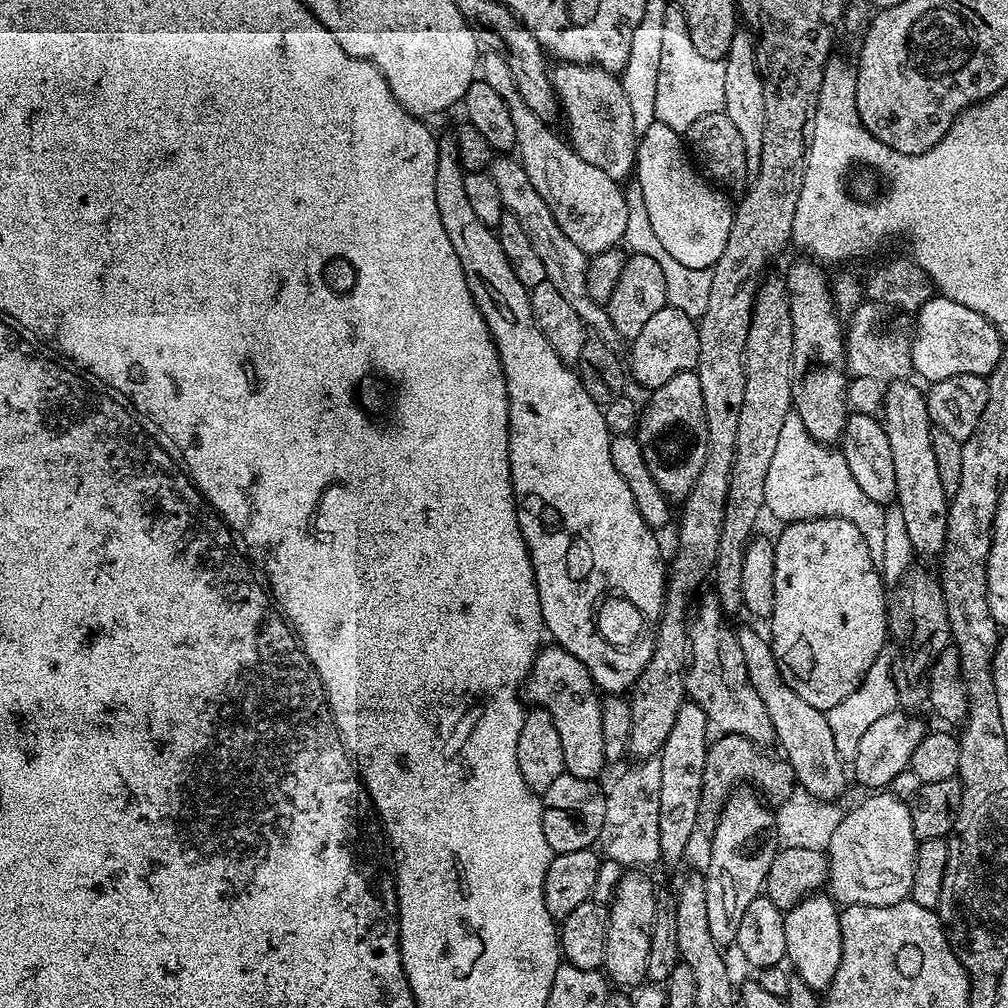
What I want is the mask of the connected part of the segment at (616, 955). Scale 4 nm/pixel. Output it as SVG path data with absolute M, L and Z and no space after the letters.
M644 870L625 871L624 877L618 882L614 890L612 903L607 905L608 910L608 937L606 938L606 958L603 971L613 985L624 990L632 990L648 980L646 974L646 958L650 954L650 938L654 926L654 902L656 901L657 885L652 885L652 880Z

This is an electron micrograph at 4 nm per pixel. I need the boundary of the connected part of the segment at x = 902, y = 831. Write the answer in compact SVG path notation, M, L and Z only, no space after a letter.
M880 790L868 794L857 808L843 813L842 820L830 837L826 849L828 857L827 891L837 905L894 906L909 899L914 882L917 838L910 807L893 796L891 791Z

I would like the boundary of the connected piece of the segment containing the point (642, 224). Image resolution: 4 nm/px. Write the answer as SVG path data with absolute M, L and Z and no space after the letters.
M635 180L629 181L624 187L624 197L626 198L626 234L623 243L631 253L645 254L651 258L662 269L662 274L666 278L667 305L674 309L681 310L688 317L698 320L706 312L706 305L710 298L713 272L711 268L696 267L690 268L682 266L676 262L670 254L663 249L662 242L658 239L658 234L654 232L651 225L650 214L647 213L645 198L642 193L642 186Z

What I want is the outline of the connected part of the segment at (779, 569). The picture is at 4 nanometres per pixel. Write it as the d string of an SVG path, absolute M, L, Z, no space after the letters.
M846 518L794 520L781 528L780 537L774 540L774 610L770 617L774 658L791 690L803 701L827 710L838 706L846 694L854 694L870 666L885 651L884 639L890 636L886 585L870 558L866 538Z

